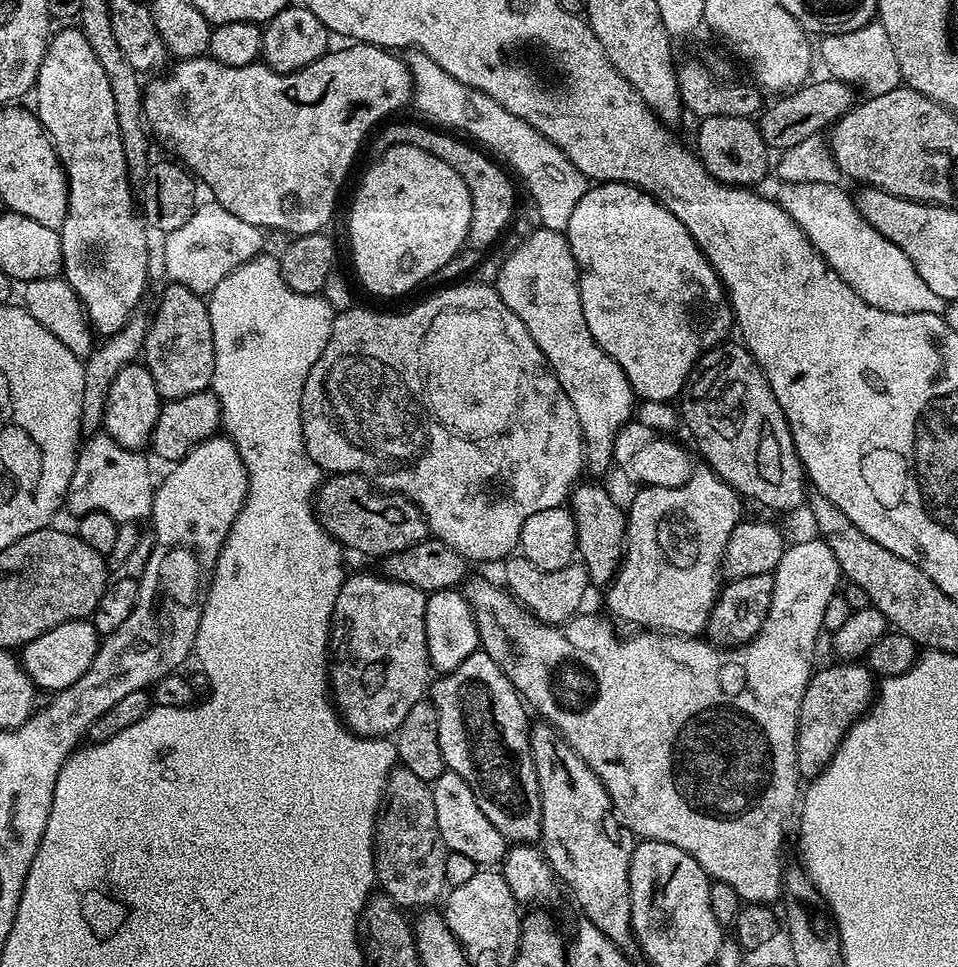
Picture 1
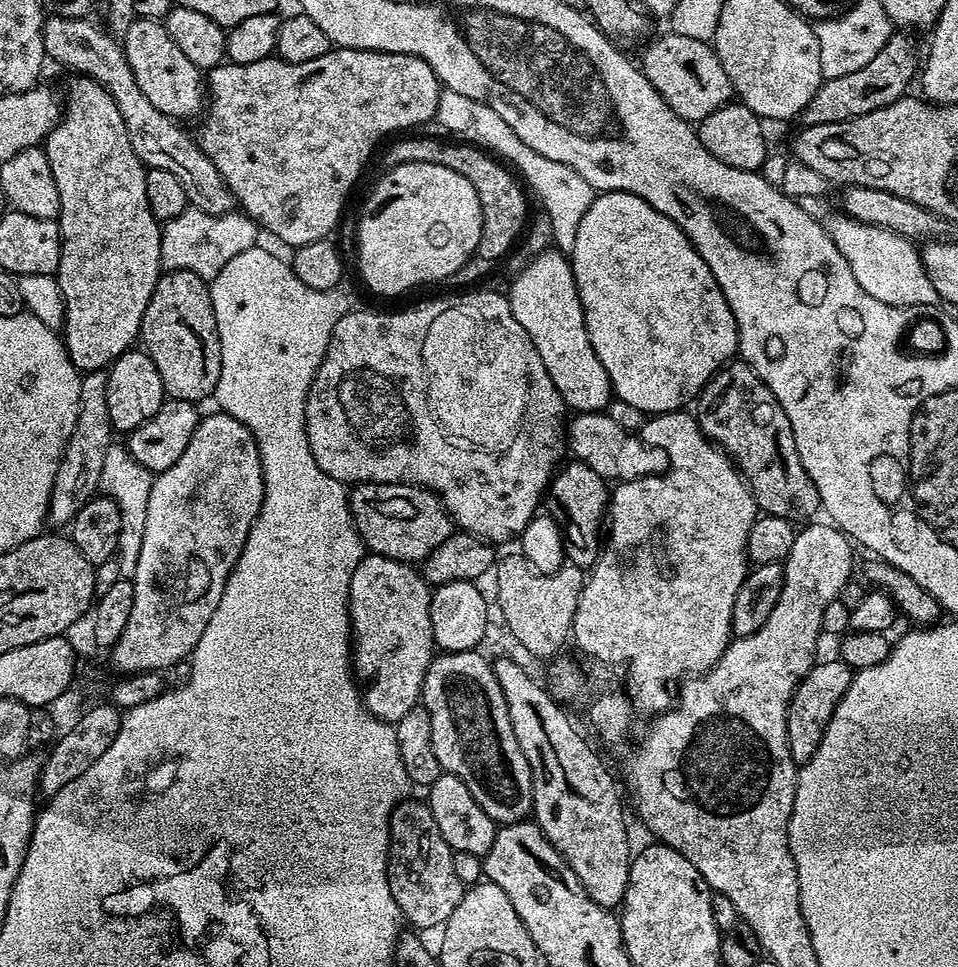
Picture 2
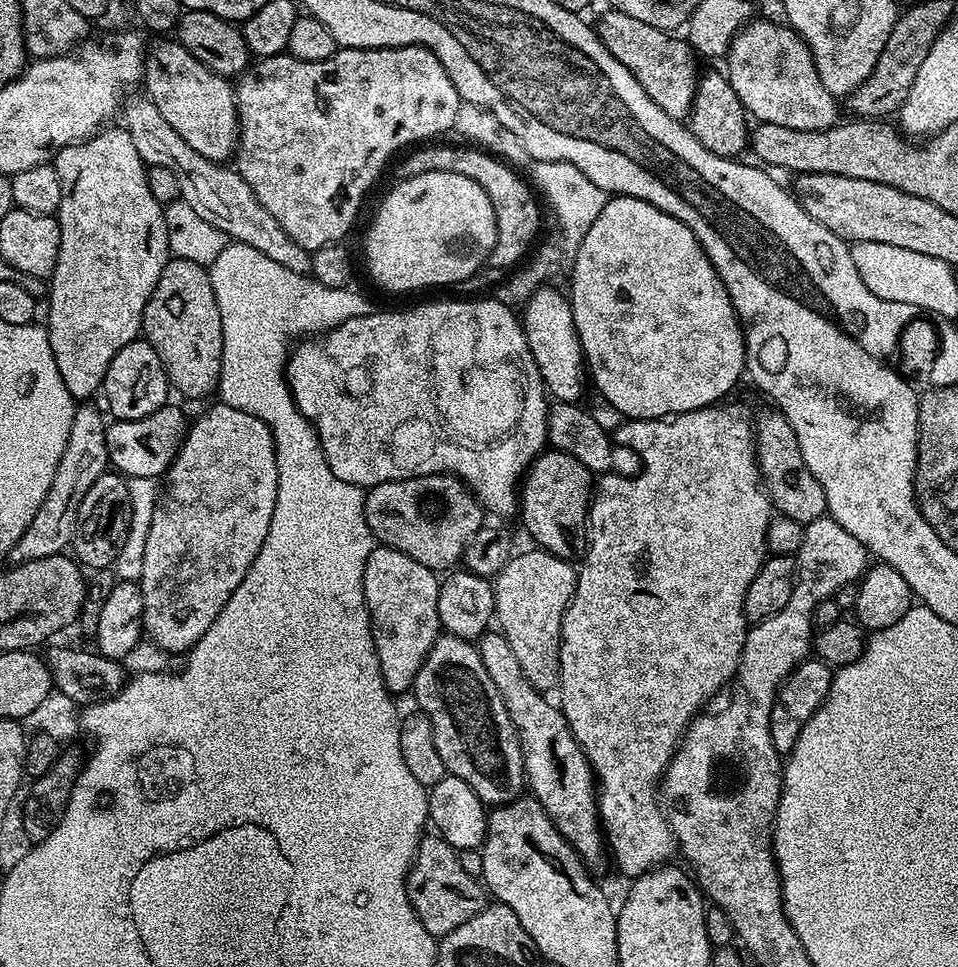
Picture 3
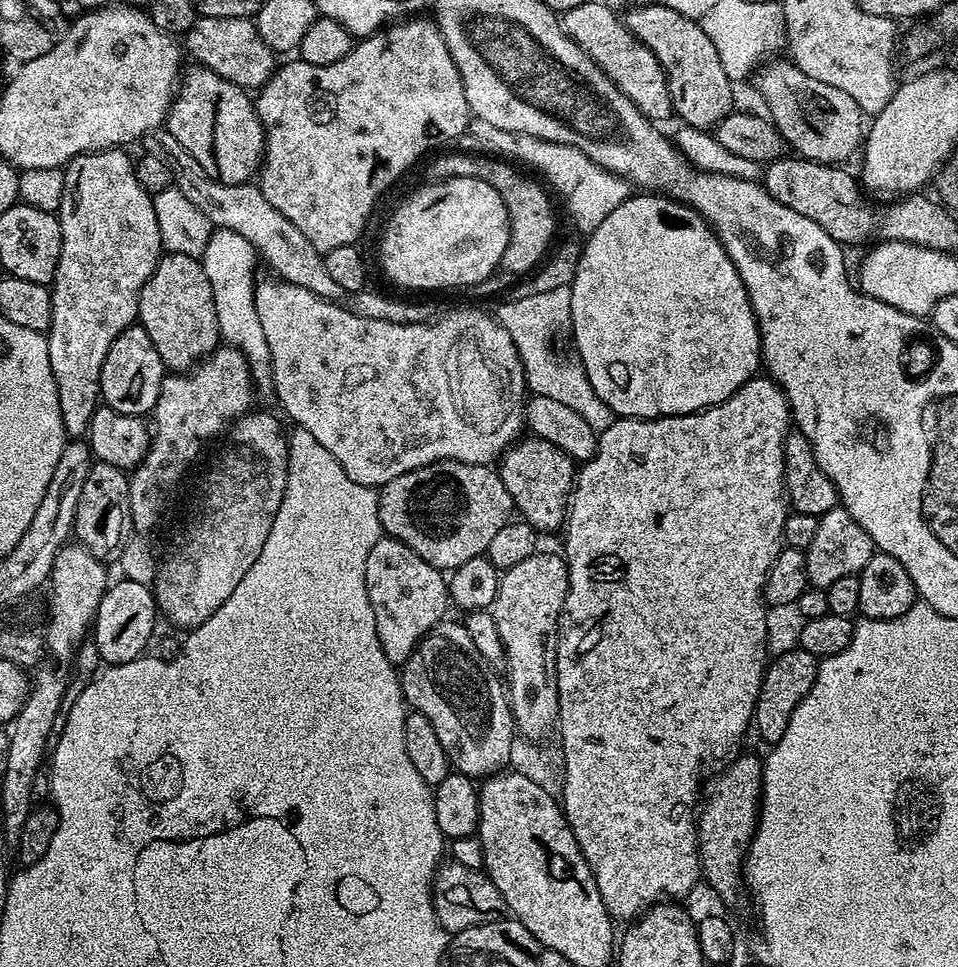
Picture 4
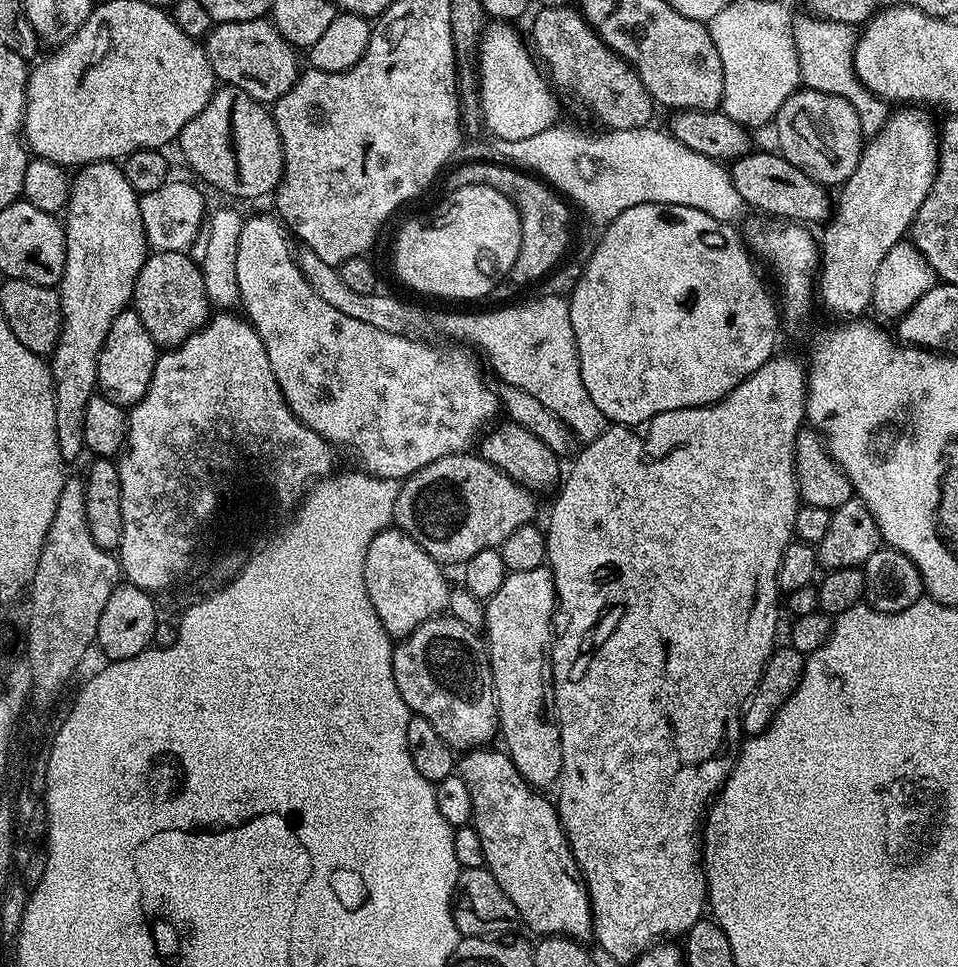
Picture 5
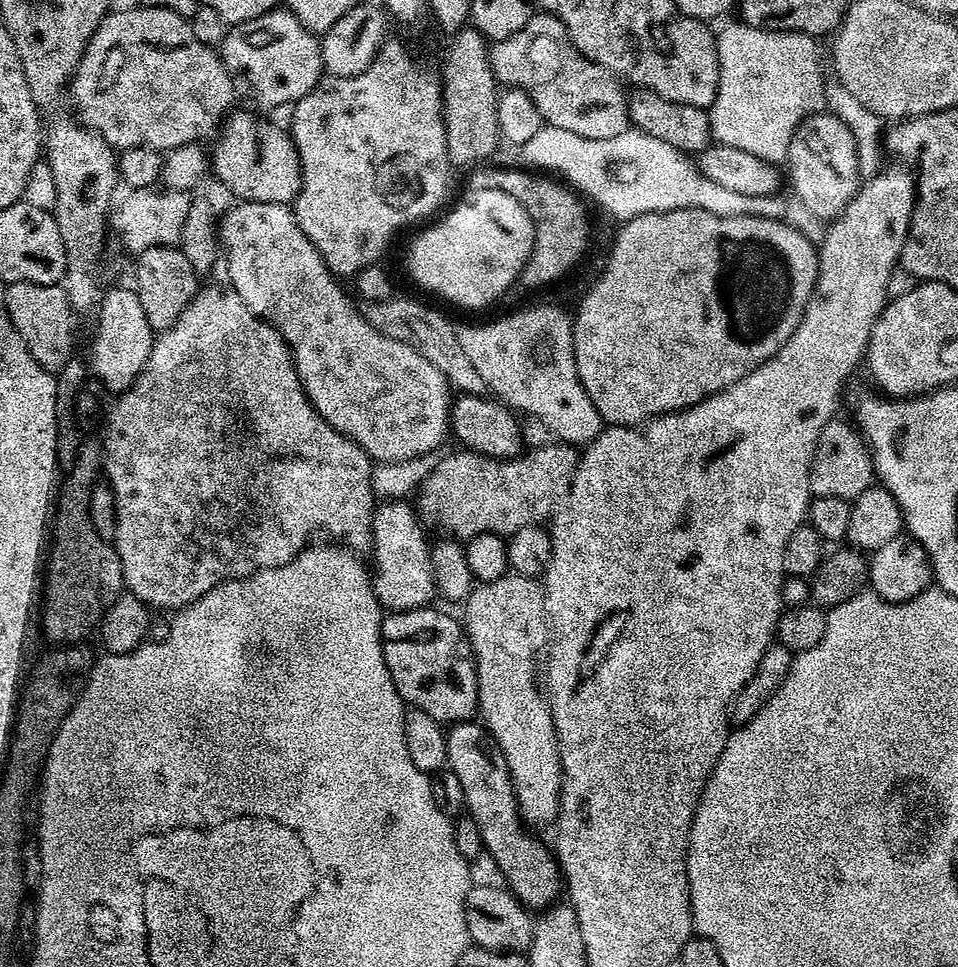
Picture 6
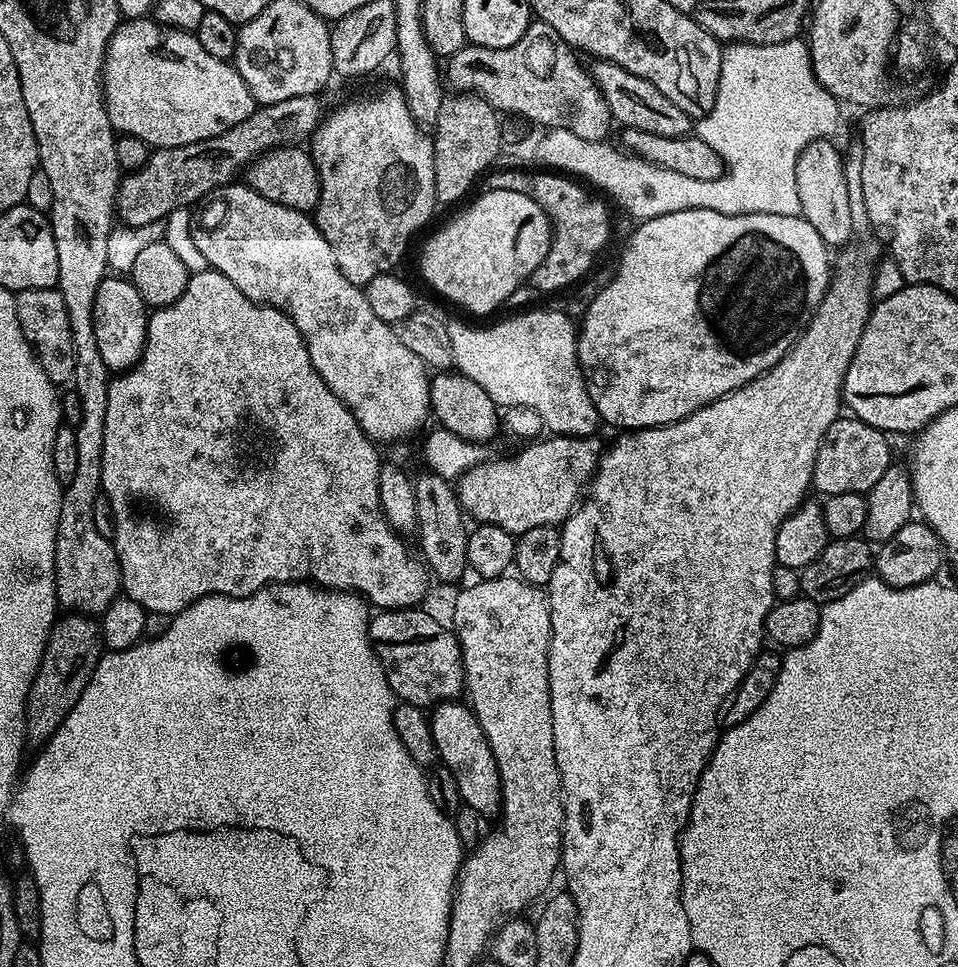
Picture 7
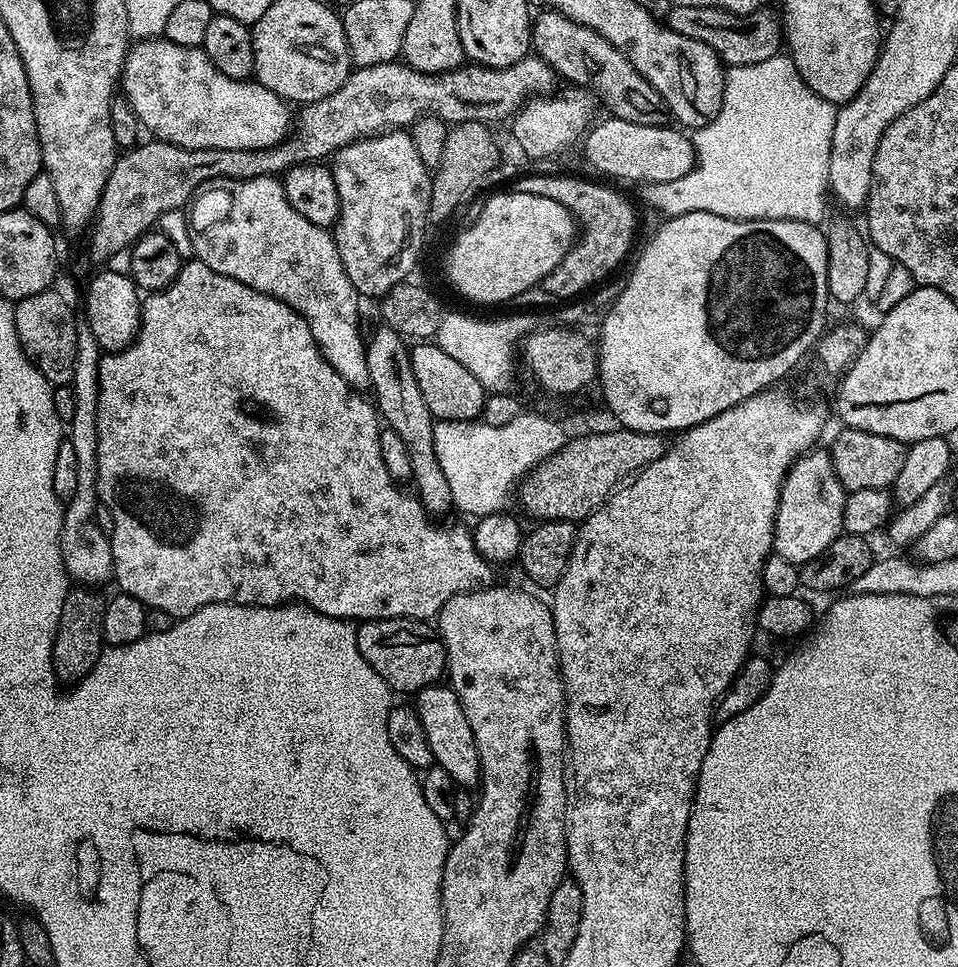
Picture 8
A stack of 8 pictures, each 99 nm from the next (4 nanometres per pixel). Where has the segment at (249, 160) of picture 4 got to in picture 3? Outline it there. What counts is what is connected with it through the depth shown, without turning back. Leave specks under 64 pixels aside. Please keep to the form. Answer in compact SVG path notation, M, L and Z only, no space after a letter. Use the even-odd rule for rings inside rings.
M160 38L156 45L147 49L144 57L143 91L158 106L162 118L170 127L198 150L202 158L217 162L233 155L238 140L236 94L233 85L214 70L202 66L190 50L186 50L175 38Z

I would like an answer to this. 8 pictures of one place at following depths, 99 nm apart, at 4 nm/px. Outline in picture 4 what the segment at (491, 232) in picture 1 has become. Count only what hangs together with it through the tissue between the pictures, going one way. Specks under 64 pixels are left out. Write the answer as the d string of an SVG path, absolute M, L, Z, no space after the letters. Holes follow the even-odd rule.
M444 152L441 156L433 155L431 157L432 165L428 168L429 181L449 180L457 176L458 178L478 178L482 182L490 182L490 186L494 186L494 190L498 190L498 194L502 198L502 202L508 211L508 221L510 222L510 242L506 246L506 254L502 254L502 262L500 268L506 272L512 272L517 278L523 277L525 274L531 273L549 255L550 249L553 247L556 236L556 212L552 209L552 204L548 201L549 193L546 191L543 183L535 184L531 180L531 175L523 176L519 172L519 167L513 166L507 159L497 158L492 154L479 154L475 156L472 152Z

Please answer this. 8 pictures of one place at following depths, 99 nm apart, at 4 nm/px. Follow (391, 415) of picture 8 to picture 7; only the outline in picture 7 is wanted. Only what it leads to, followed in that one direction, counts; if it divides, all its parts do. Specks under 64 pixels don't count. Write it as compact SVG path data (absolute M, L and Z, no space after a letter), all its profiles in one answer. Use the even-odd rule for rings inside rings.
M424 470L419 477L415 477L416 485L416 530L415 539L420 539L419 553L422 555L424 562L427 564L433 577L436 576L444 584L452 584L455 580L460 580L464 572L469 571L468 559L466 558L466 542L468 541L469 525L464 525L466 521L465 513L460 507L460 497L453 481L442 478L437 472Z

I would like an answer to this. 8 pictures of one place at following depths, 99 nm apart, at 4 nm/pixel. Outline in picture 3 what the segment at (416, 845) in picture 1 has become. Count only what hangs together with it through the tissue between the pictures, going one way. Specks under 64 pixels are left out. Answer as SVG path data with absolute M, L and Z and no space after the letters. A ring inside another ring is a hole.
M425 834L420 837L420 845L408 871L408 897L418 922L437 938L449 936L462 922L474 918L485 907L486 888L477 877L462 870L462 862L457 849L451 848L439 834Z

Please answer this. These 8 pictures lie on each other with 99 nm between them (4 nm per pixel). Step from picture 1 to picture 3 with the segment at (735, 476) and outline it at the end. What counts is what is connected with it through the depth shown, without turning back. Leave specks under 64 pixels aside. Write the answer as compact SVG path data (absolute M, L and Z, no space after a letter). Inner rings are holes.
M778 410L771 411L765 416L757 415L754 420L756 455L760 461L764 491L779 515L794 518L794 522L806 525L827 513L826 494L822 494L818 478L810 474L810 466L806 466L806 458L802 458L802 446L798 446L794 426L790 426L788 419Z

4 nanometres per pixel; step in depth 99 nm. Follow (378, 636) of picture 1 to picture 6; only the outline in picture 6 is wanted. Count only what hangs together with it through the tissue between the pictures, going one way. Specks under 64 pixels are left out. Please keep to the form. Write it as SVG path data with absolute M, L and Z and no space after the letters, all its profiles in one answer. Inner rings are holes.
M407 499L381 503L372 513L370 575L381 609L405 612L433 603L437 591L432 569L432 550L427 535L429 533L420 523L415 507Z

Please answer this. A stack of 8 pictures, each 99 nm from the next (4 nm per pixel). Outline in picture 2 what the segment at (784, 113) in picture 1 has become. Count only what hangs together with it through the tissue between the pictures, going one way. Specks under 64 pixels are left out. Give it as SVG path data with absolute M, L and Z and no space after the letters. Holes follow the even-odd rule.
M893 31L892 37L882 46L862 70L854 70L854 74L842 74L842 78L830 78L821 83L820 89L810 98L808 105L799 113L805 125L825 124L826 122L842 122L851 116L868 114L870 110L880 110L890 102L900 99L913 87L914 73L918 64L912 61L912 40L907 31ZM916 68L916 69L915 69ZM912 71L913 76L912 76Z

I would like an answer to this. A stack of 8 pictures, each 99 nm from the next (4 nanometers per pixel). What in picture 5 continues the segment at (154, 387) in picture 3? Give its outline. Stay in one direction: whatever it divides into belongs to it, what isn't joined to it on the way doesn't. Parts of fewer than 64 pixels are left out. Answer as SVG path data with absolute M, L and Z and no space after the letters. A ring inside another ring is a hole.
M134 310L120 312L118 318L110 322L106 342L98 354L96 386L99 395L121 406L137 404L150 386L157 355L158 345L150 338L150 330L142 326L142 318L138 318Z

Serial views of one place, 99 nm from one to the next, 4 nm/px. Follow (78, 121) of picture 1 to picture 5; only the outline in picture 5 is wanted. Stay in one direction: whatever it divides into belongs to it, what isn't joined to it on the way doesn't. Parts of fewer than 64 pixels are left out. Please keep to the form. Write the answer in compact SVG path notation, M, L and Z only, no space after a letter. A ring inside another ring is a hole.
M100 160L97 164L83 165L77 172L80 173L77 176L75 173L71 177L72 189L68 195L67 209L62 216L66 238L66 266L58 285L62 306L62 326L60 340L50 357L52 385L56 399L54 422L58 426L58 450L65 462L72 462L80 455L85 455L82 425L86 419L86 402L90 402L90 398L97 391L98 354L106 342L110 322L114 322L114 318L118 318L118 314L132 304L138 274L150 255L140 209L141 197L134 190L134 186L126 182L123 167L110 160Z

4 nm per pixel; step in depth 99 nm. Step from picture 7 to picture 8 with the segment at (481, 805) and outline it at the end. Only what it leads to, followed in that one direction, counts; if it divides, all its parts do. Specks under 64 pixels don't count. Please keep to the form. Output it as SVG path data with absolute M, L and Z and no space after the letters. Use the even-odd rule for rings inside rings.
M437 682L429 688L415 693L414 707L422 722L422 730L426 730L426 742L430 742L432 759L461 789L475 789L480 783L480 755L474 738L474 730L470 730L470 722L466 718L466 710L462 702L458 702L458 694L447 683Z

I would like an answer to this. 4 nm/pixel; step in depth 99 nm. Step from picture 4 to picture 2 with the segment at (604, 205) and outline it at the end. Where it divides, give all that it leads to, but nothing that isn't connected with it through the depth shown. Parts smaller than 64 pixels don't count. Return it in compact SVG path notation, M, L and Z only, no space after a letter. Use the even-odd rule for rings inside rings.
M441 91L434 120L446 131L453 132L453 134L448 133L453 137L475 144L511 165L522 177L523 183L527 185L530 192L530 187L532 187L531 195L533 197L536 195L540 199L539 207L542 211L550 214L550 227L554 229L553 245L565 254L571 253L574 246L574 234L578 234L578 222L582 220L582 214L586 214L586 210L590 208L594 195L590 182L586 182L582 174L578 174L570 166L562 166L562 162L542 158L542 154L530 150L530 146L526 146L526 142L522 142L522 138L518 138L518 134L514 134L514 130L510 130L510 126L506 126L506 122L502 122L502 118L498 118L494 110L490 110L490 106L474 98L466 98L466 94Z

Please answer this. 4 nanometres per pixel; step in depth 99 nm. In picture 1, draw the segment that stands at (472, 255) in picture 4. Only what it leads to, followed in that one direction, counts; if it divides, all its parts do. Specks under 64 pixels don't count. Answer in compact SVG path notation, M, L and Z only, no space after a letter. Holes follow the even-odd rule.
M403 144L387 148L385 152L379 153L375 157L376 161L368 168L368 173L360 180L360 189L356 192L356 197L352 200L352 209L348 212L348 244L352 247L352 264L356 267L356 276L364 283L364 288L368 292L373 292L376 296L400 296L403 292L408 292L411 288L419 286L423 280L431 281L454 254L458 254L460 249L468 243L468 231L470 230L470 218L472 217L472 203L470 202L470 190L466 190L466 182L458 178L455 170L450 170L442 158L434 158L426 150L418 150L418 146Z

